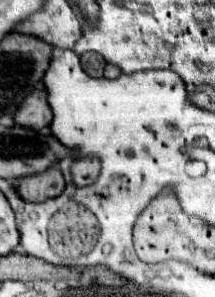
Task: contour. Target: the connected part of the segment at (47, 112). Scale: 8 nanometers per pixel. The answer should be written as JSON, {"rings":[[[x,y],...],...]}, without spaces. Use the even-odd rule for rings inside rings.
{"rings":[[[34,89],[16,111],[18,125],[30,125],[30,129],[42,129],[52,121],[52,109],[48,105],[46,89]]]}

